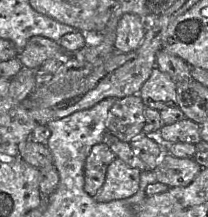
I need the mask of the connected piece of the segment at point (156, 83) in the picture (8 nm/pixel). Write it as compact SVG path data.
M154 67L149 78L142 85L138 95L146 107L158 111L176 106L177 88L171 77Z

